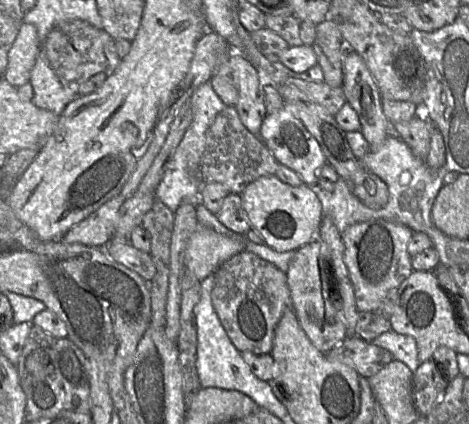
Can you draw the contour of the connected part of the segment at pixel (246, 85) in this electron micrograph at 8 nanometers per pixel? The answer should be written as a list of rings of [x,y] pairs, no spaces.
[[[232,55],[225,63],[218,66],[210,83],[222,102],[227,107],[234,107],[237,110],[239,118],[247,130],[259,136],[262,122],[268,113],[256,66],[246,56]]]

